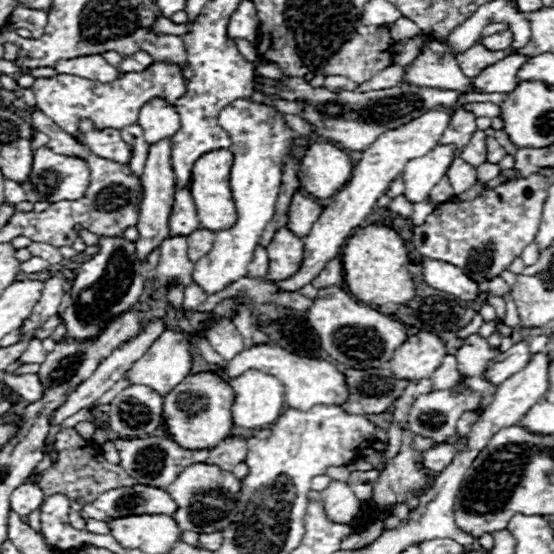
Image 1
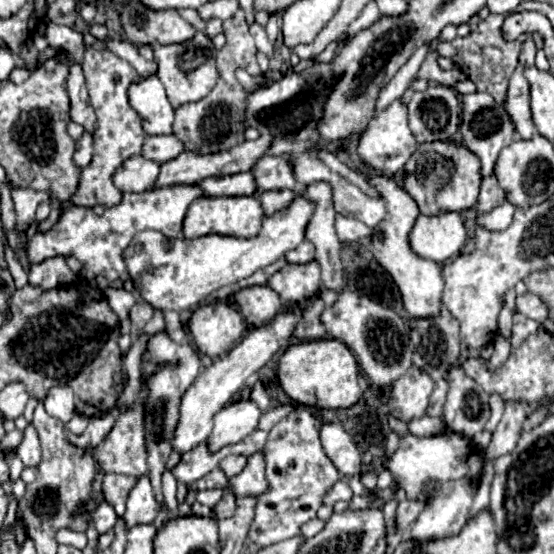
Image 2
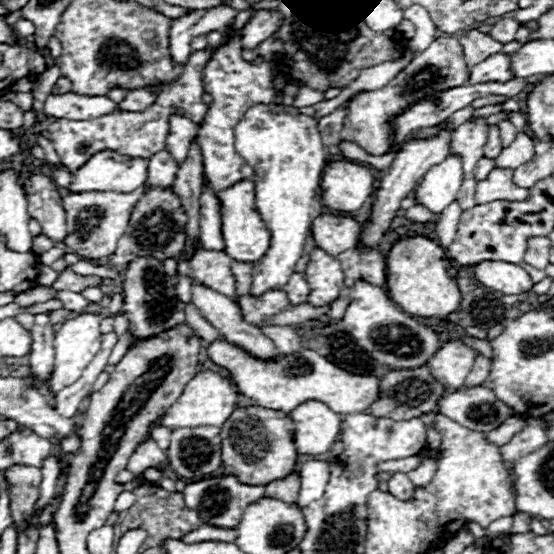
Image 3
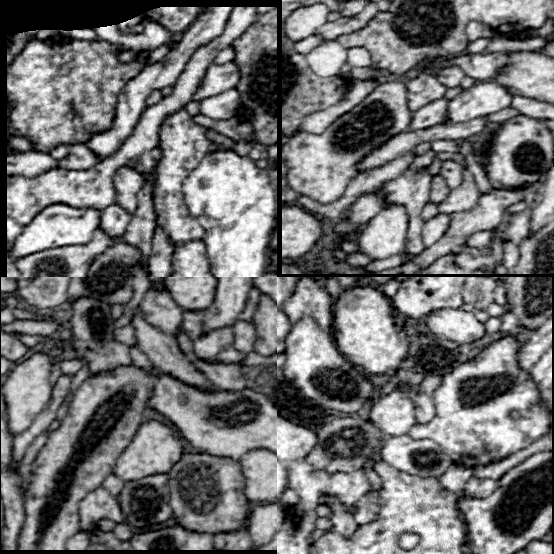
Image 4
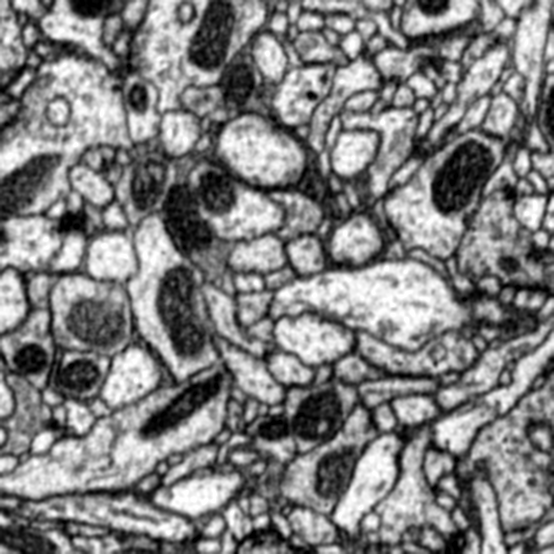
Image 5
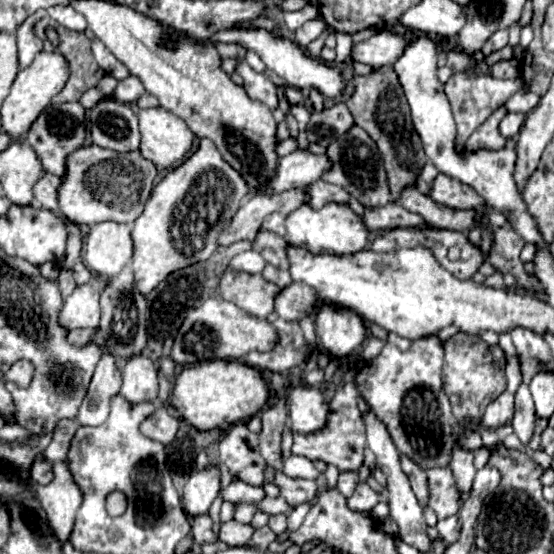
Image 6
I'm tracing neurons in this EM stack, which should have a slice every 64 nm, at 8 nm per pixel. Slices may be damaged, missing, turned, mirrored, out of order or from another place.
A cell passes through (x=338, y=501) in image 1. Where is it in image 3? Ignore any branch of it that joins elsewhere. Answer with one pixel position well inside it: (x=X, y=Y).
(x=399, y=484)

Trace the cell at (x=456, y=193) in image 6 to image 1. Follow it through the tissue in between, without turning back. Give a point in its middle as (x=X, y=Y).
(x=160, y=121)

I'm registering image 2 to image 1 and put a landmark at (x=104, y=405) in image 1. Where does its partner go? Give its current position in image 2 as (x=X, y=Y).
(x=420, y=85)

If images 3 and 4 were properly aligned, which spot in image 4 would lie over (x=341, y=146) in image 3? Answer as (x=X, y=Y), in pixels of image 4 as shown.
(x=290, y=191)

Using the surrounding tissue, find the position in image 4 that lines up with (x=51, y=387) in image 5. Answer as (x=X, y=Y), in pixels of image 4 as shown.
(x=134, y=535)

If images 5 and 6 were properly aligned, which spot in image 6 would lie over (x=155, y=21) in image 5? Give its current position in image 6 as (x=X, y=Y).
(x=86, y=486)

